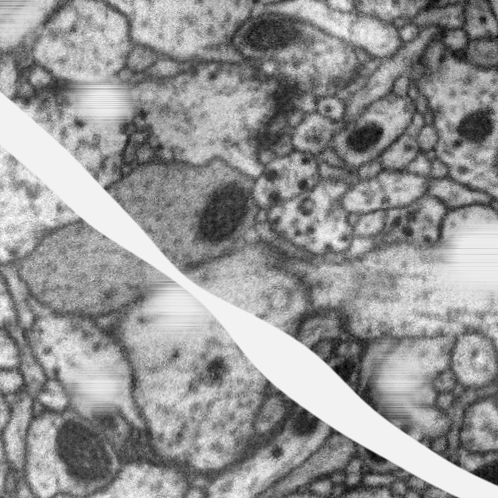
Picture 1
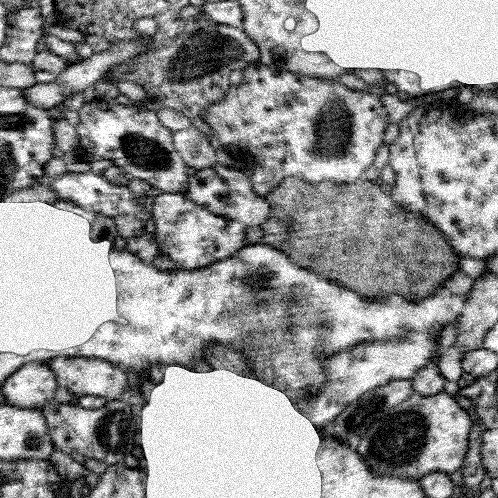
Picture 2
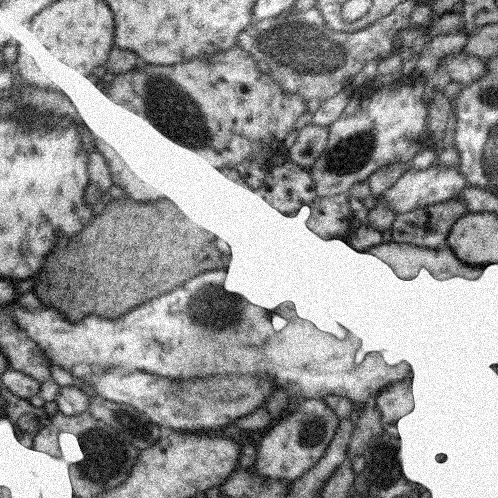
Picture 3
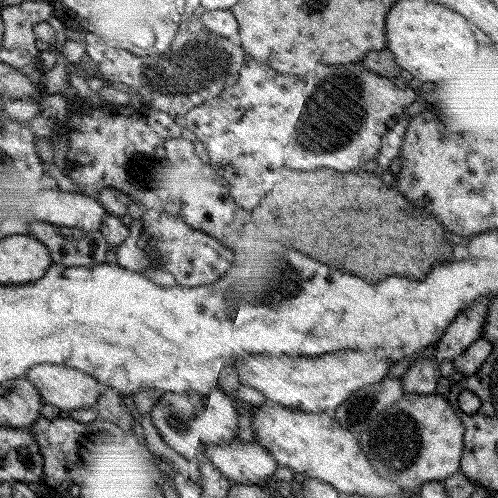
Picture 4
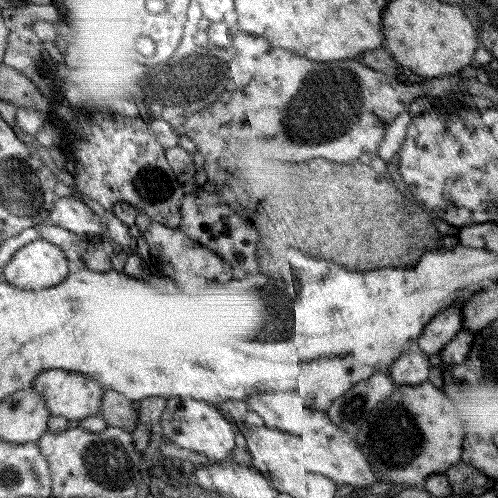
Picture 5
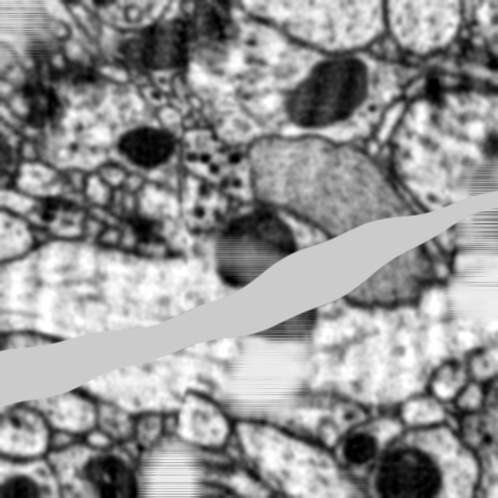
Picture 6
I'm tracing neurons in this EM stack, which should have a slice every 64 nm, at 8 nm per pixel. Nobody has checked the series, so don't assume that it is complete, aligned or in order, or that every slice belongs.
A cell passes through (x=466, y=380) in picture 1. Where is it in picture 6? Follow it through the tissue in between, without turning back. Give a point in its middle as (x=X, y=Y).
(x=24, y=434)

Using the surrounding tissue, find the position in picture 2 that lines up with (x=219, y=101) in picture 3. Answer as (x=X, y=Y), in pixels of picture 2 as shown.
(x=285, y=113)

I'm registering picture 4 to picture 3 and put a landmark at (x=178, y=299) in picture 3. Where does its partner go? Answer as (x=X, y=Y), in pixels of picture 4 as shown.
(x=301, y=270)

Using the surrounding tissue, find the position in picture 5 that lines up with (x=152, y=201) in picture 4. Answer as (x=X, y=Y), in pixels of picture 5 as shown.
(x=155, y=211)

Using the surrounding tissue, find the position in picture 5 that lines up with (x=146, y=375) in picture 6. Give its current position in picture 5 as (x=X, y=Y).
(x=148, y=363)

